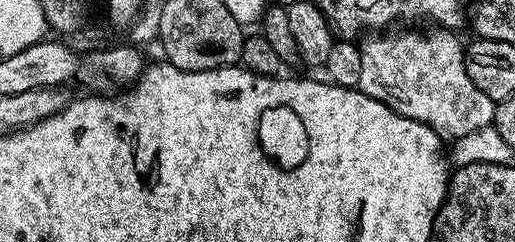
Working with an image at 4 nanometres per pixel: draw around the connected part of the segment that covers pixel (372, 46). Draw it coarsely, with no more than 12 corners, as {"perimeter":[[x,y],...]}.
{"perimeter":[[455,31],[372,34],[360,92],[449,141],[497,101]]}

